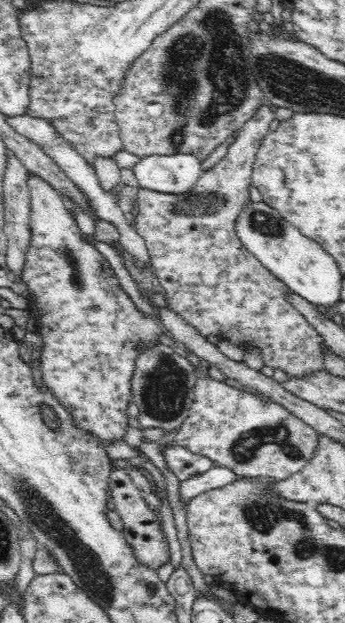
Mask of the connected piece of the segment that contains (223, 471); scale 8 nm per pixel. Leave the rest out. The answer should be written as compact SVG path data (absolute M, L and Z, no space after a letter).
M212 466L205 472L200 472L187 480L179 480L179 492L182 501L188 501L194 495L205 491L221 488L236 480L238 476L226 466Z

